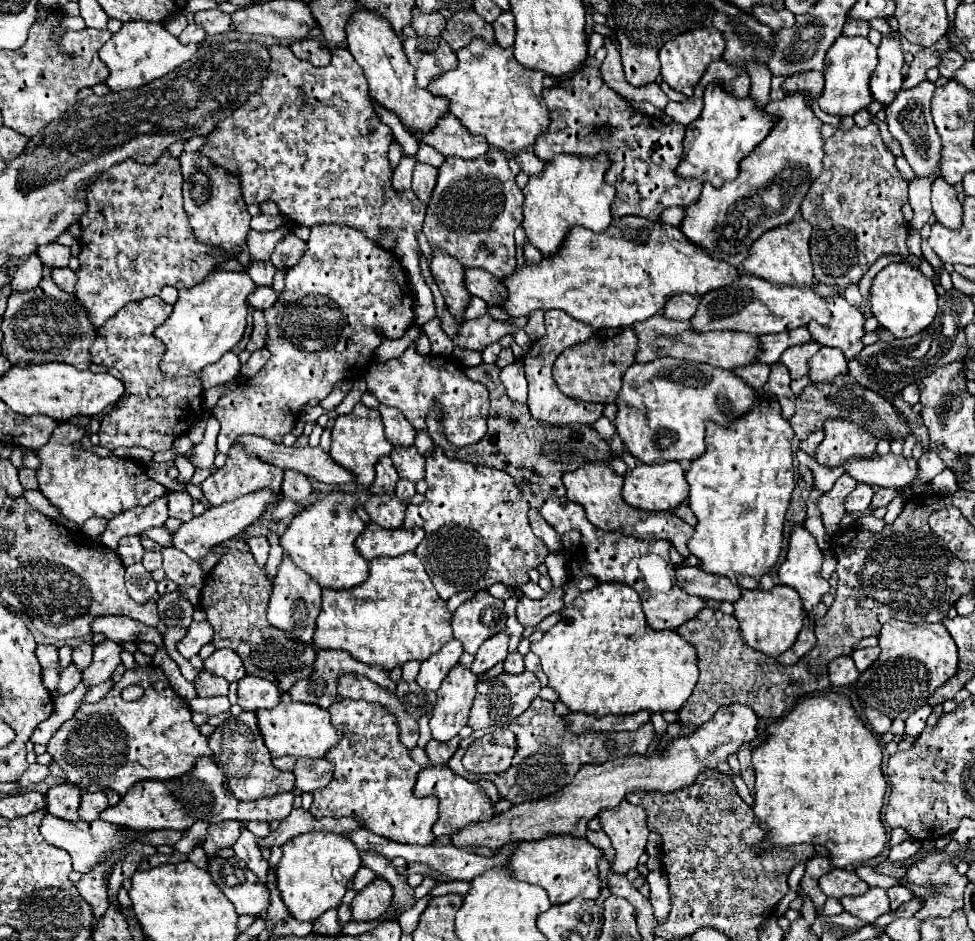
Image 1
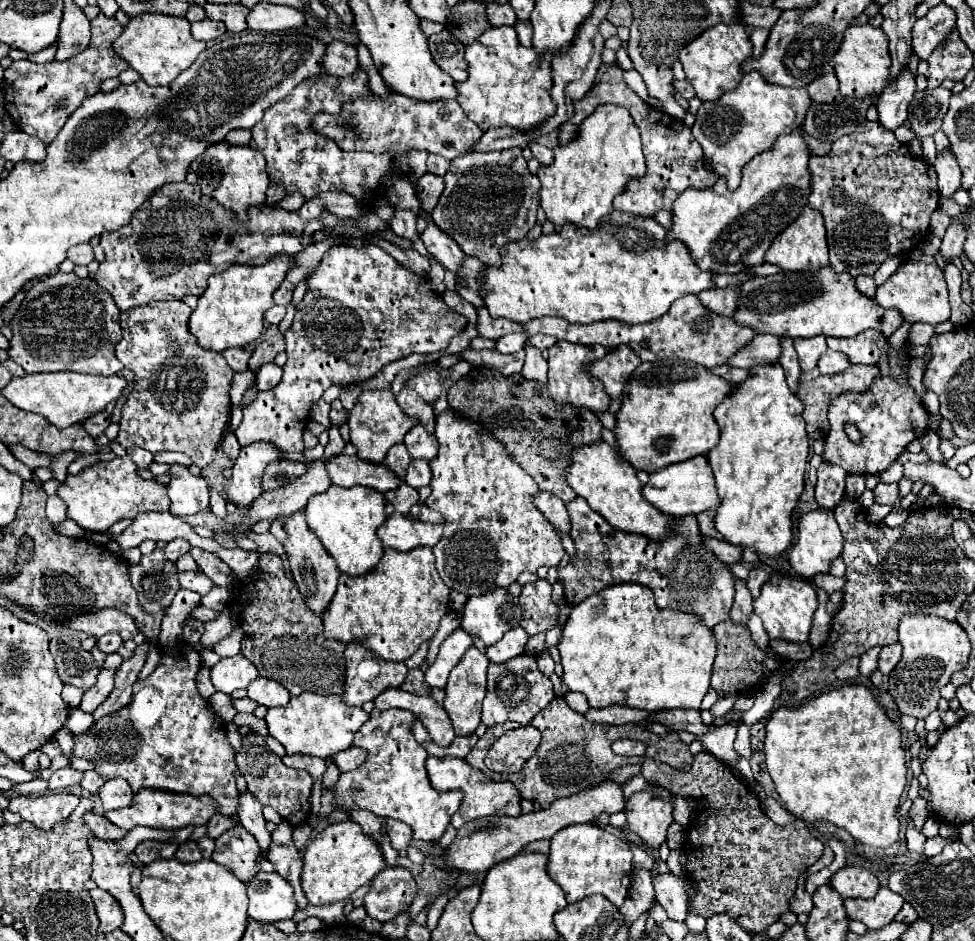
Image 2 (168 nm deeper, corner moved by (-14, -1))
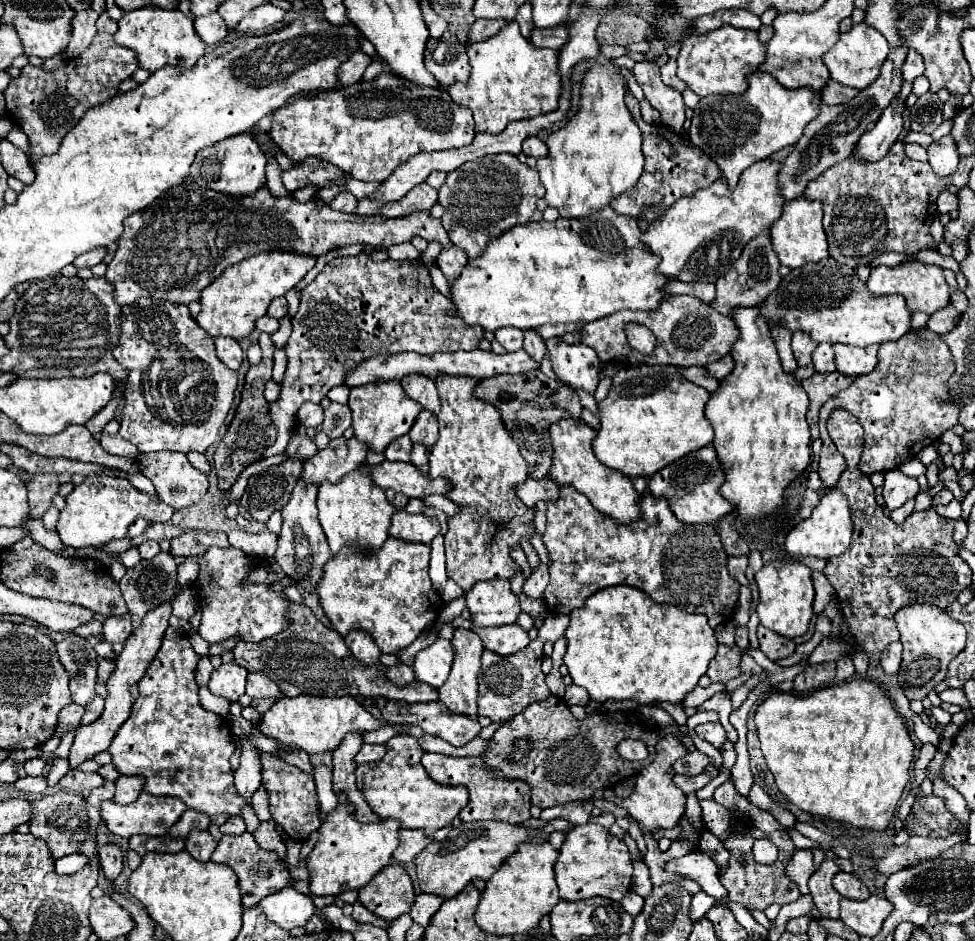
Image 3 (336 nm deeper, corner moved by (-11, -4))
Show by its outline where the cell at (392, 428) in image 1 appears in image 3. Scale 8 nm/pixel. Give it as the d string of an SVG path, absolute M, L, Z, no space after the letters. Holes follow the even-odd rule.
M405 376L405 380L401 380L401 386L411 400L419 402L423 406L423 410L429 410L431 414L437 416L439 396L437 396L437 388L435 388L433 380L425 378L425 376Z

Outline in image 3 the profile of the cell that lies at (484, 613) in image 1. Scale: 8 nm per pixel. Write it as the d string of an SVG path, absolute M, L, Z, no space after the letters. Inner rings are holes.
M483 580L465 594L467 610L475 626L513 624L521 612L517 596L509 588L509 580Z

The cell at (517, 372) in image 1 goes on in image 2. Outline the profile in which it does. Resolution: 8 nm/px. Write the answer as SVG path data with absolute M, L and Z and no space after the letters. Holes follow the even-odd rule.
M528 345L526 347L526 363L524 363L522 375L526 379L536 379L540 383L546 383L546 373L548 373L548 363L542 357L542 351L532 347L532 345Z

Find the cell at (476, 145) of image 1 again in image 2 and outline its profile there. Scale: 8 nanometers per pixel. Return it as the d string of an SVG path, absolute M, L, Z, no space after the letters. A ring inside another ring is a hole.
M372 91L368 93L368 97L360 97L356 101L352 101L352 105L344 107L344 113L336 113L336 115L328 115L328 113L316 113L316 117L312 119L312 129L318 129L318 133L322 133L328 139L334 139L342 149L364 149L370 153L386 153L390 151L392 157L400 157L406 151L428 151L428 153L436 153L442 155L444 159L454 159L458 155L468 153L468 149L480 139L482 131L478 129L478 125L474 121L470 121L464 111L460 109L456 99L448 99L448 101L412 101L410 97L400 97L400 93L388 93L388 97L378 97Z

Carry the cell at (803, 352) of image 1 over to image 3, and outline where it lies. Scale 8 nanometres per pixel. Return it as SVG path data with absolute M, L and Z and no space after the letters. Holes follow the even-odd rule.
M795 332L793 334L791 348L793 348L793 354L795 354L797 364L801 368L805 368L805 366L811 364L811 354L817 348L817 342L815 340L809 340L809 336L805 336L805 332Z

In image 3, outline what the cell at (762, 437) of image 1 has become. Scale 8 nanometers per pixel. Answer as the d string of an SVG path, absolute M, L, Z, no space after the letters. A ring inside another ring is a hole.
M757 308L735 310L733 320L741 332L731 350L735 368L711 394L705 418L715 430L713 448L725 470L725 482L719 486L719 494L733 502L739 520L751 522L775 514L783 506L787 486L809 464L811 440L805 422L809 400L795 376L783 372L769 326L757 316Z

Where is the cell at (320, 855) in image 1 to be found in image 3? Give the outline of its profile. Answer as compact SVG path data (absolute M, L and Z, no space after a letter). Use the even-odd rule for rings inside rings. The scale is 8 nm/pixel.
M339 800L339 806L325 818L319 828L319 842L307 856L309 890L313 896L339 896L345 890L363 888L377 872L389 862L399 844L397 820L381 820L373 824L359 824L353 818L353 808L347 800Z

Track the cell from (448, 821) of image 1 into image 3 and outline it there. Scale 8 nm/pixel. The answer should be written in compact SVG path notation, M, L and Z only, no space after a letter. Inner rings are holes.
M425 752L421 758L423 768L427 774L445 786L455 786L463 784L469 790L469 802L467 806L459 812L459 818L463 822L473 822L473 820L501 820L501 822L511 822L511 824L521 824L529 820L529 788L521 780L511 780L501 776L499 772L493 772L485 768L481 758L451 758L443 754L433 754Z

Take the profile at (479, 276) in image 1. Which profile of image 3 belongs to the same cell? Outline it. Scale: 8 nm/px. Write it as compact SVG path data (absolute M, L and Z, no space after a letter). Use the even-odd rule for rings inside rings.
M451 246L449 250L443 250L439 254L439 258L437 258L437 264L443 270L443 274L445 274L445 278L447 278L449 284L453 284L461 276L461 272L463 272L463 268L465 268L467 262L469 262L469 258L465 256L465 252L461 252L455 246Z

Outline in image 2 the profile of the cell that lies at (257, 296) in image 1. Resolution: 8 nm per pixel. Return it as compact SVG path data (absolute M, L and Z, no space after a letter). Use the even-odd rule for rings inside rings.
M274 305L274 307L270 307L270 309L264 313L264 319L266 319L268 323L272 323L272 325L278 325L278 323L284 319L284 315L286 315L286 307Z

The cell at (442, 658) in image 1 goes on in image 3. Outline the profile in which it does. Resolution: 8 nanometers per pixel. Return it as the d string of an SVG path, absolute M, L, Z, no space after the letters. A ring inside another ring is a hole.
M437 638L429 648L423 648L415 658L415 676L435 688L443 686L451 672L455 650L451 640Z

